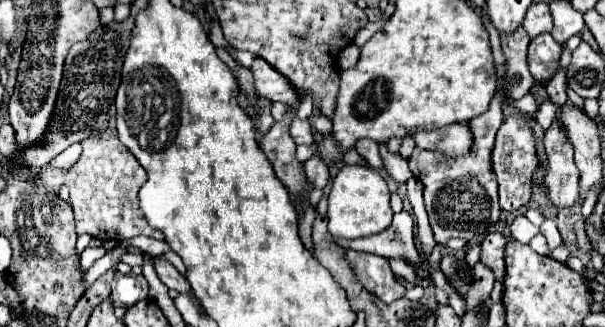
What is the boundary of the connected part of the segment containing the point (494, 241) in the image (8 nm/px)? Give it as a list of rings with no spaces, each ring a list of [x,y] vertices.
[[[490,233],[480,245],[482,247],[480,263],[484,263],[488,269],[494,271],[498,283],[502,283],[504,279],[504,243],[508,243],[506,237],[502,237],[500,233]]]

